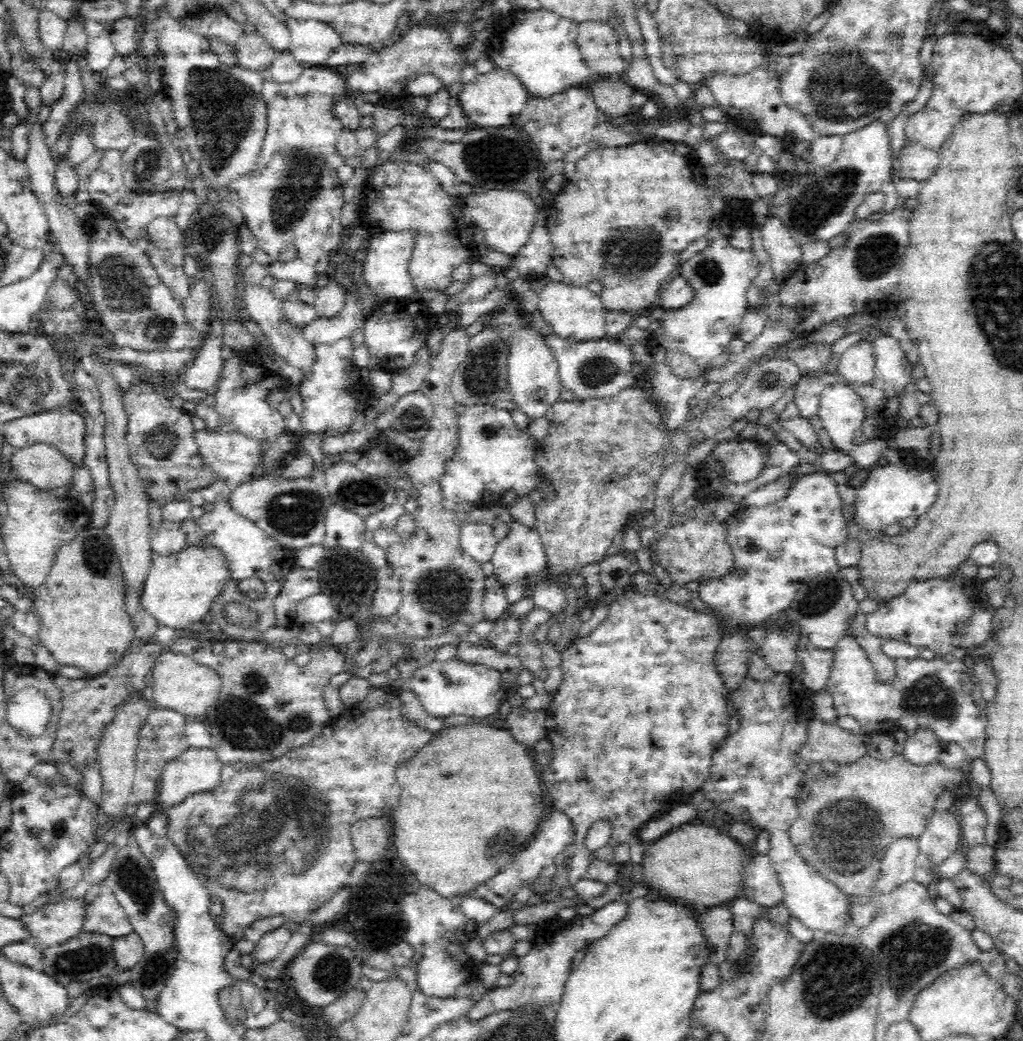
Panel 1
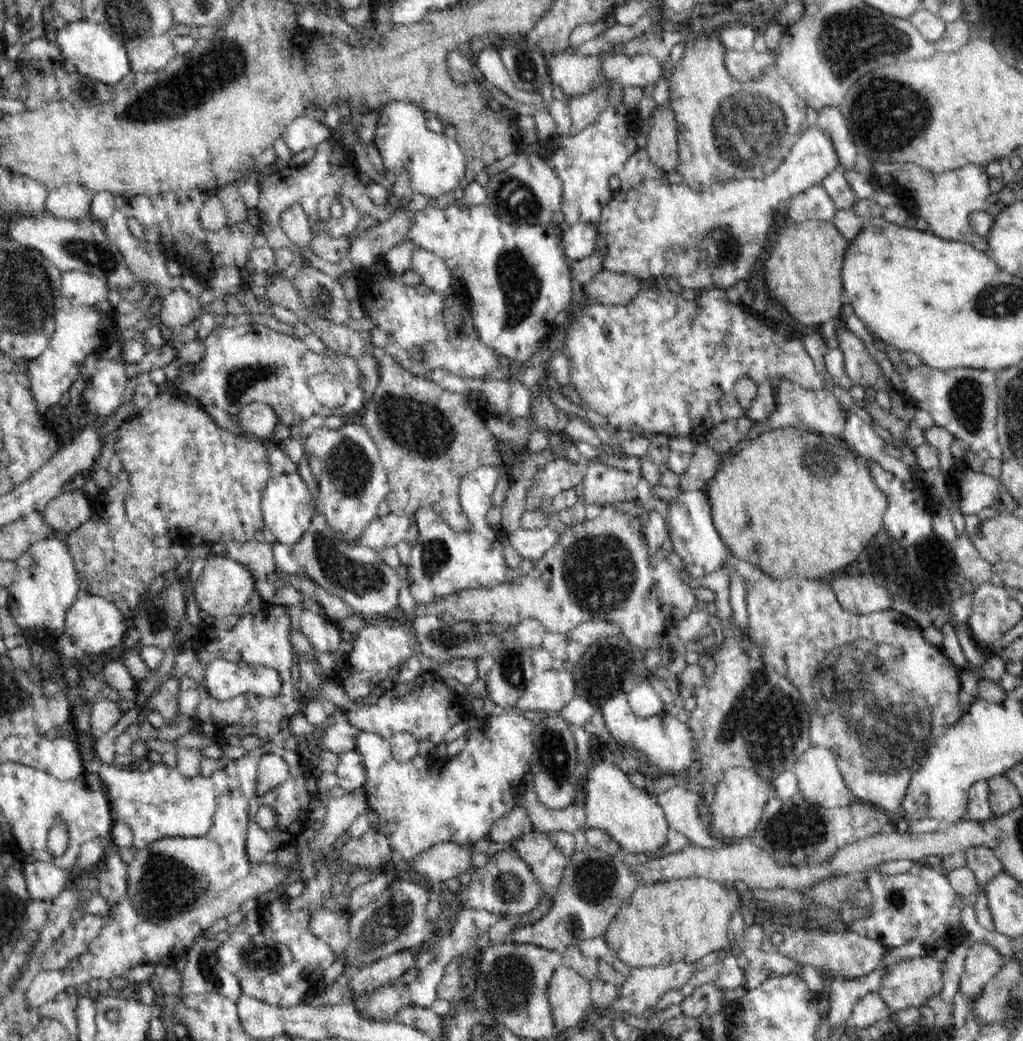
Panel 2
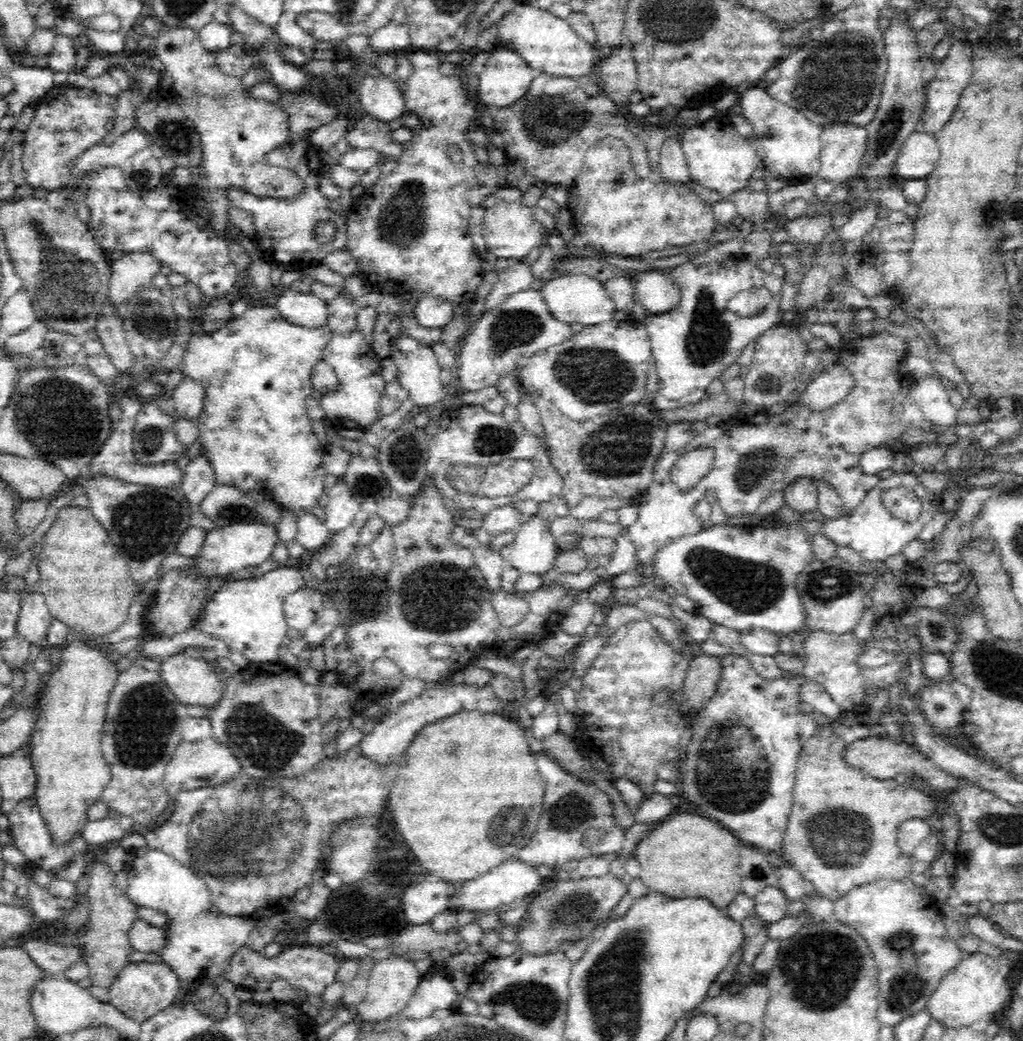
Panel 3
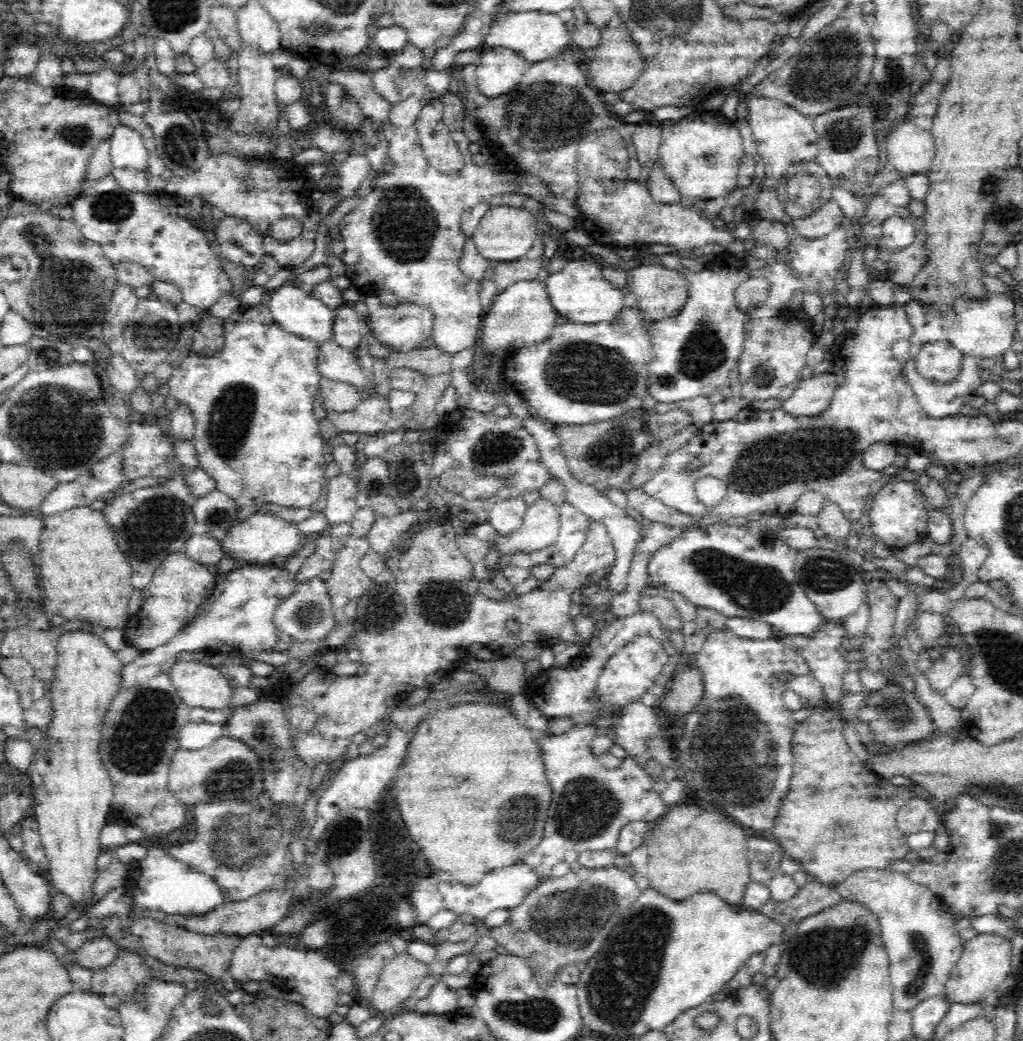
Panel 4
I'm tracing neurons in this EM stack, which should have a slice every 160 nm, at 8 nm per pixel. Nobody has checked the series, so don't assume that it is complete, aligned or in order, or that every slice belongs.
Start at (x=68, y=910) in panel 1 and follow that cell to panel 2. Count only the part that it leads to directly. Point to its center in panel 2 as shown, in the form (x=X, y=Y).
(x=1010, y=906)

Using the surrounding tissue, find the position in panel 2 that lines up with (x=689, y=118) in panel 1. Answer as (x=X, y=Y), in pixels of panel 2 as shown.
(x=81, y=430)

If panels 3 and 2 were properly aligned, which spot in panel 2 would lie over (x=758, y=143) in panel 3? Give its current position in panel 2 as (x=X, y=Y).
(x=89, y=363)

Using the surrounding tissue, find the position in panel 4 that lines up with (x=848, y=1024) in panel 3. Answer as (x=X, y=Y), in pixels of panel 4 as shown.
(x=855, y=1019)

